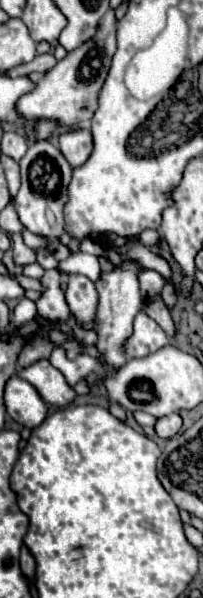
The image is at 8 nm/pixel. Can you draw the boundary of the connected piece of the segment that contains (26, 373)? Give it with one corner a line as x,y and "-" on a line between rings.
44,359
28,369
18,371
18,375
32,383
40,397
54,407
66,407
76,399
76,391
66,383
64,375
60,375
60,371
56,371
56,367

